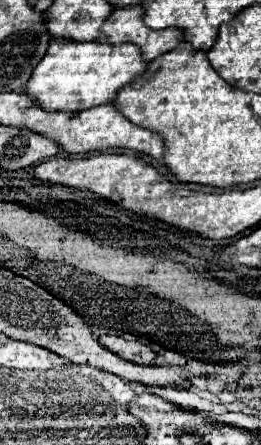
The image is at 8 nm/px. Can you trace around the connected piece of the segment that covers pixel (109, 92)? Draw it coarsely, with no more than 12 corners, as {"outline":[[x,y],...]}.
{"outline":[[57,38],[25,92],[45,110],[113,102],[147,62],[131,42]]}

